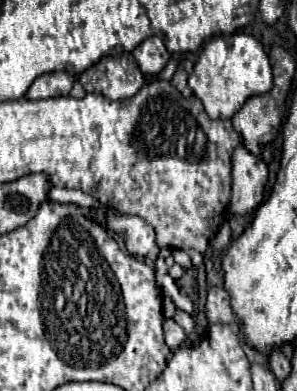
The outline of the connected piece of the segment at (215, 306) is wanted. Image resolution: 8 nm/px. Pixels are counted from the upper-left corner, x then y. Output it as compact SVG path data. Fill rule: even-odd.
M212 287L208 291L206 309L208 309L208 321L210 323L230 325L230 323L238 321L238 317L232 311L232 305L230 305L230 293L226 289L222 289L222 287Z

